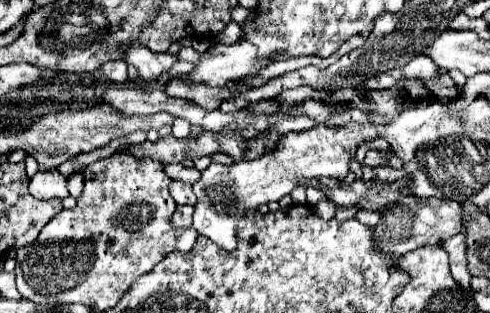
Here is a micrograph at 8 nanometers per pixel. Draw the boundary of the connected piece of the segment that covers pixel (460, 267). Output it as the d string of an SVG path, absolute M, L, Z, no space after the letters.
M460 231L452 239L448 239L442 247L446 249L446 253L450 257L450 271L452 271L454 281L462 289L470 291L470 279L472 279L472 275L466 269L466 233Z

